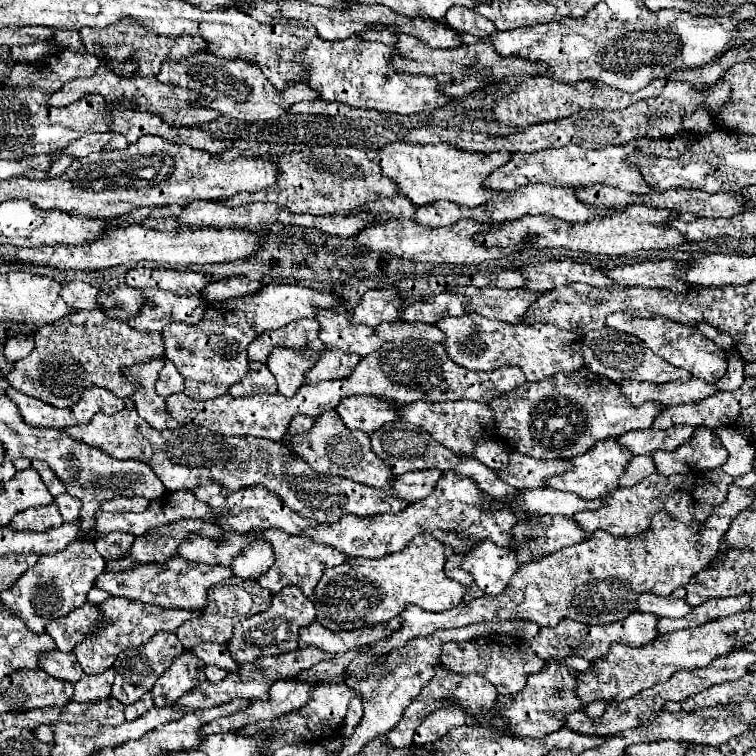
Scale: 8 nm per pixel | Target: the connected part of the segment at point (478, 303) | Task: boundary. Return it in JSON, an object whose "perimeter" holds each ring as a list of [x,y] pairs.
{"perimeter":[[[463,288],[463,294],[469,296],[469,312],[477,312],[491,320],[501,320],[507,324],[521,324],[529,306],[541,296],[539,292],[529,292],[527,288],[517,290],[499,290],[499,288]]]}

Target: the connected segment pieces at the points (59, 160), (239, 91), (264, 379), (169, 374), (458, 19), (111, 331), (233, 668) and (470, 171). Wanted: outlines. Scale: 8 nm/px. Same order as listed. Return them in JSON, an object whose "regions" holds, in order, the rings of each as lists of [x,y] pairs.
{"regions":[[[[53,156],[53,164],[51,164],[51,168],[49,168],[49,176],[51,178],[55,178],[55,176],[61,176],[69,166],[71,166],[71,162],[73,162],[73,158],[71,156]]],[[[209,52],[193,54],[189,60],[181,60],[175,64],[171,64],[171,62],[163,64],[161,72],[157,74],[157,80],[163,84],[197,90],[203,96],[203,100],[201,100],[203,106],[211,106],[211,108],[223,112],[225,116],[231,116],[231,118],[237,118],[243,122],[277,120],[281,116],[285,116],[293,104],[319,98],[315,94],[315,90],[311,90],[309,86],[303,86],[303,84],[289,84],[285,90],[277,90],[269,80],[265,80],[259,66],[249,64],[245,60],[223,60]]],[[[251,362],[249,364],[249,372],[247,376],[233,384],[229,388],[229,394],[233,394],[233,398],[243,398],[243,396],[251,396],[251,394],[275,394],[277,392],[277,384],[273,374],[269,372],[269,368],[265,364],[259,362]]],[[[167,360],[165,366],[163,366],[163,370],[159,372],[155,390],[157,390],[157,394],[161,398],[167,398],[167,396],[177,394],[177,392],[183,390],[183,376],[177,372],[177,368],[173,366],[171,360]]],[[[453,6],[453,8],[449,8],[449,12],[445,16],[445,22],[453,30],[463,32],[463,34],[471,34],[477,40],[487,38],[487,36],[491,36],[493,30],[497,30],[491,20],[487,20],[479,12],[473,12],[473,10],[465,8],[465,6]]],[[[77,310],[37,330],[35,350],[15,364],[7,380],[15,390],[27,396],[39,398],[55,408],[67,408],[73,406],[91,384],[113,390],[119,398],[131,398],[139,384],[127,380],[125,370],[163,356],[161,332],[137,332],[127,322],[107,318],[101,310]]],[[[203,642],[203,644],[195,646],[191,652],[197,654],[205,664],[213,664],[213,666],[225,670],[225,672],[237,672],[239,662],[231,658],[227,646],[223,646],[223,644],[209,644],[209,642]]],[[[391,142],[377,152],[375,162],[381,166],[383,174],[389,176],[401,192],[415,204],[427,206],[437,200],[449,200],[469,208],[487,204],[493,190],[485,188],[485,178],[499,166],[511,160],[513,152],[467,152],[451,148],[449,144],[411,144],[411,142]]]]}

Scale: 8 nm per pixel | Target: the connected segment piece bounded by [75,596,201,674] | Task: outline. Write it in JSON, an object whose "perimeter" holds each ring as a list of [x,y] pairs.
{"perimeter":[[[115,596],[105,600],[99,608],[105,614],[105,618],[109,620],[109,624],[101,626],[97,636],[85,640],[83,644],[79,644],[75,648],[77,662],[81,664],[85,674],[101,674],[107,668],[111,668],[113,658],[119,652],[123,652],[127,648],[135,648],[135,646],[139,646],[139,642],[141,644],[149,642],[157,632],[175,632],[185,620],[201,616],[201,610],[167,610],[167,608],[141,604],[141,602],[127,600],[127,598],[115,598]]]}

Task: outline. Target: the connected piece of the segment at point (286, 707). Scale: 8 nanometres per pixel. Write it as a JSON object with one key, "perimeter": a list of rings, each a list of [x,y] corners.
{"perimeter":[[[297,678],[279,680],[269,688],[271,698],[267,702],[253,700],[253,704],[247,710],[237,712],[229,718],[227,716],[217,718],[211,724],[205,724],[203,734],[209,736],[209,734],[221,734],[221,732],[235,732],[249,724],[255,724],[267,718],[279,718],[285,712],[293,712],[311,700],[311,688],[315,688],[317,684],[319,680],[315,680],[313,684],[301,684]]]}

